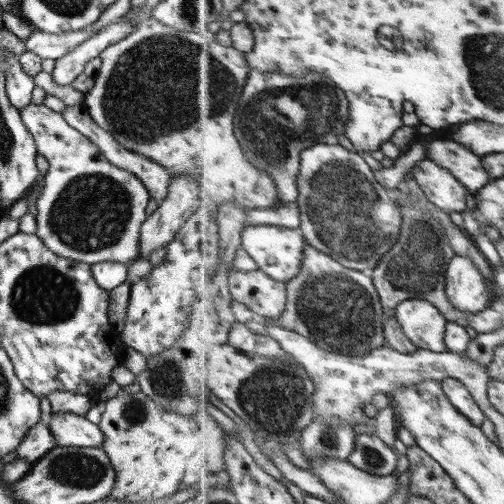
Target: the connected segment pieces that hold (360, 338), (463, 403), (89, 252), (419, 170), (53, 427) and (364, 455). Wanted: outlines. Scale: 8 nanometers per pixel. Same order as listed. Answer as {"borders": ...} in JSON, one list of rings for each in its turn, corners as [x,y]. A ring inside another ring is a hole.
{"borders":[[[[309,243],[303,270],[287,285],[289,301],[278,324],[288,330],[308,336],[325,350],[348,356],[366,356],[388,345],[385,326],[389,318],[370,273],[349,269],[323,248]]],[[[450,377],[443,381],[448,398],[456,408],[460,409],[466,416],[471,417],[476,425],[482,426],[486,422],[487,414],[478,404],[475,396],[470,392],[470,389],[460,380]]],[[[30,104],[19,110],[22,124],[34,138],[37,152],[45,156],[50,164],[42,177],[44,190],[36,202],[35,235],[58,256],[77,260],[89,265],[118,261],[131,264],[140,250],[140,231],[147,220],[146,208],[151,200],[148,188],[131,172],[110,164],[106,157],[86,136],[69,126],[62,114],[52,111],[44,104]]],[[[427,158],[413,168],[412,174],[430,201],[439,208],[449,213],[468,212],[469,188],[442,164]]],[[[55,412],[50,414],[48,428],[56,446],[100,447],[103,432],[85,415]]],[[[360,434],[351,461],[370,474],[388,476],[398,468],[400,458],[381,436]]]]}

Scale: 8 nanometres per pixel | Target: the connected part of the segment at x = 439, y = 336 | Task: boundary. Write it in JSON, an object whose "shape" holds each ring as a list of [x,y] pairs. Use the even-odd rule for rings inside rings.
{"shape":[[[407,298],[397,308],[397,317],[404,332],[419,349],[448,352],[449,320],[439,305],[430,300]]]}

